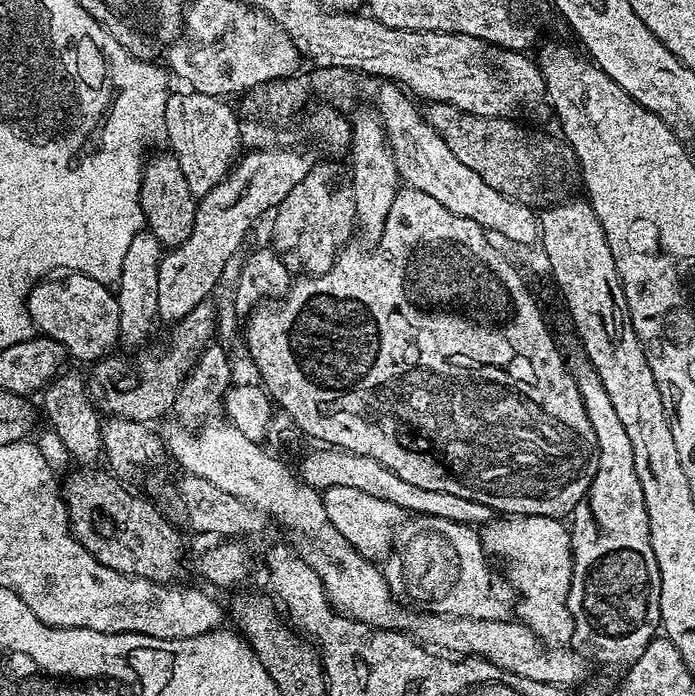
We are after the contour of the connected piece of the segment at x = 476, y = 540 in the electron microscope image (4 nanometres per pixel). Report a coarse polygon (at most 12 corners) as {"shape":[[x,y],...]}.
{"shape":[[416,516],[382,573],[420,612],[507,620],[475,527]]}

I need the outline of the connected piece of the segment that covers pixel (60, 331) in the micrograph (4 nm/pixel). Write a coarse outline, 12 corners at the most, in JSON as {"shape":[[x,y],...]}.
{"shape":[[81,272],[28,292],[33,329],[73,361],[120,338],[115,291]]}

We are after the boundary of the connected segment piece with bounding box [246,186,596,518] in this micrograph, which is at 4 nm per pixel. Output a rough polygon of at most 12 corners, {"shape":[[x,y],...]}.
{"shape":[[401,187],[247,317],[321,445],[445,492],[358,414],[504,438],[564,518],[596,473],[569,365],[477,222]]}

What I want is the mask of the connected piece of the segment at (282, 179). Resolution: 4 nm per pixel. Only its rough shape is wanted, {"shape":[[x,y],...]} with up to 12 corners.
{"shape":[[291,146],[245,151],[161,259],[158,317],[217,291],[248,231],[306,178]]}

